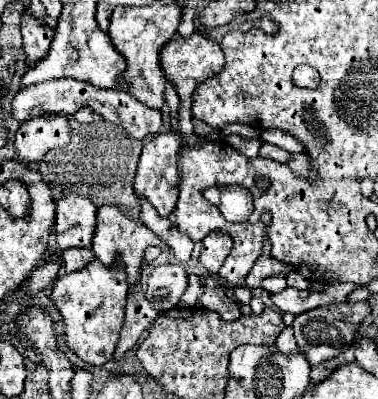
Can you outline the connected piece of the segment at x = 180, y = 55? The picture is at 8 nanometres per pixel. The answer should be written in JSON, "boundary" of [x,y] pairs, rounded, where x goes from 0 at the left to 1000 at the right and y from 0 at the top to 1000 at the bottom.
{"boundary":[[[516,80],[500,95],[447,100],[426,120],[421,150],[426,150],[426,175],[437,185],[437,201],[463,216],[463,231],[468,231],[468,241],[479,251],[479,266],[474,266],[474,331],[479,336],[495,336],[489,351],[484,351],[484,361],[526,361],[526,356],[542,356],[526,341],[500,341],[500,336],[511,336],[511,286],[505,286],[511,231],[516,231],[516,221],[532,206],[542,206],[542,201],[574,190],[574,180],[585,180],[585,170],[595,160],[595,140],[585,130],[585,115],[569,100],[558,100],[553,90]]]}

